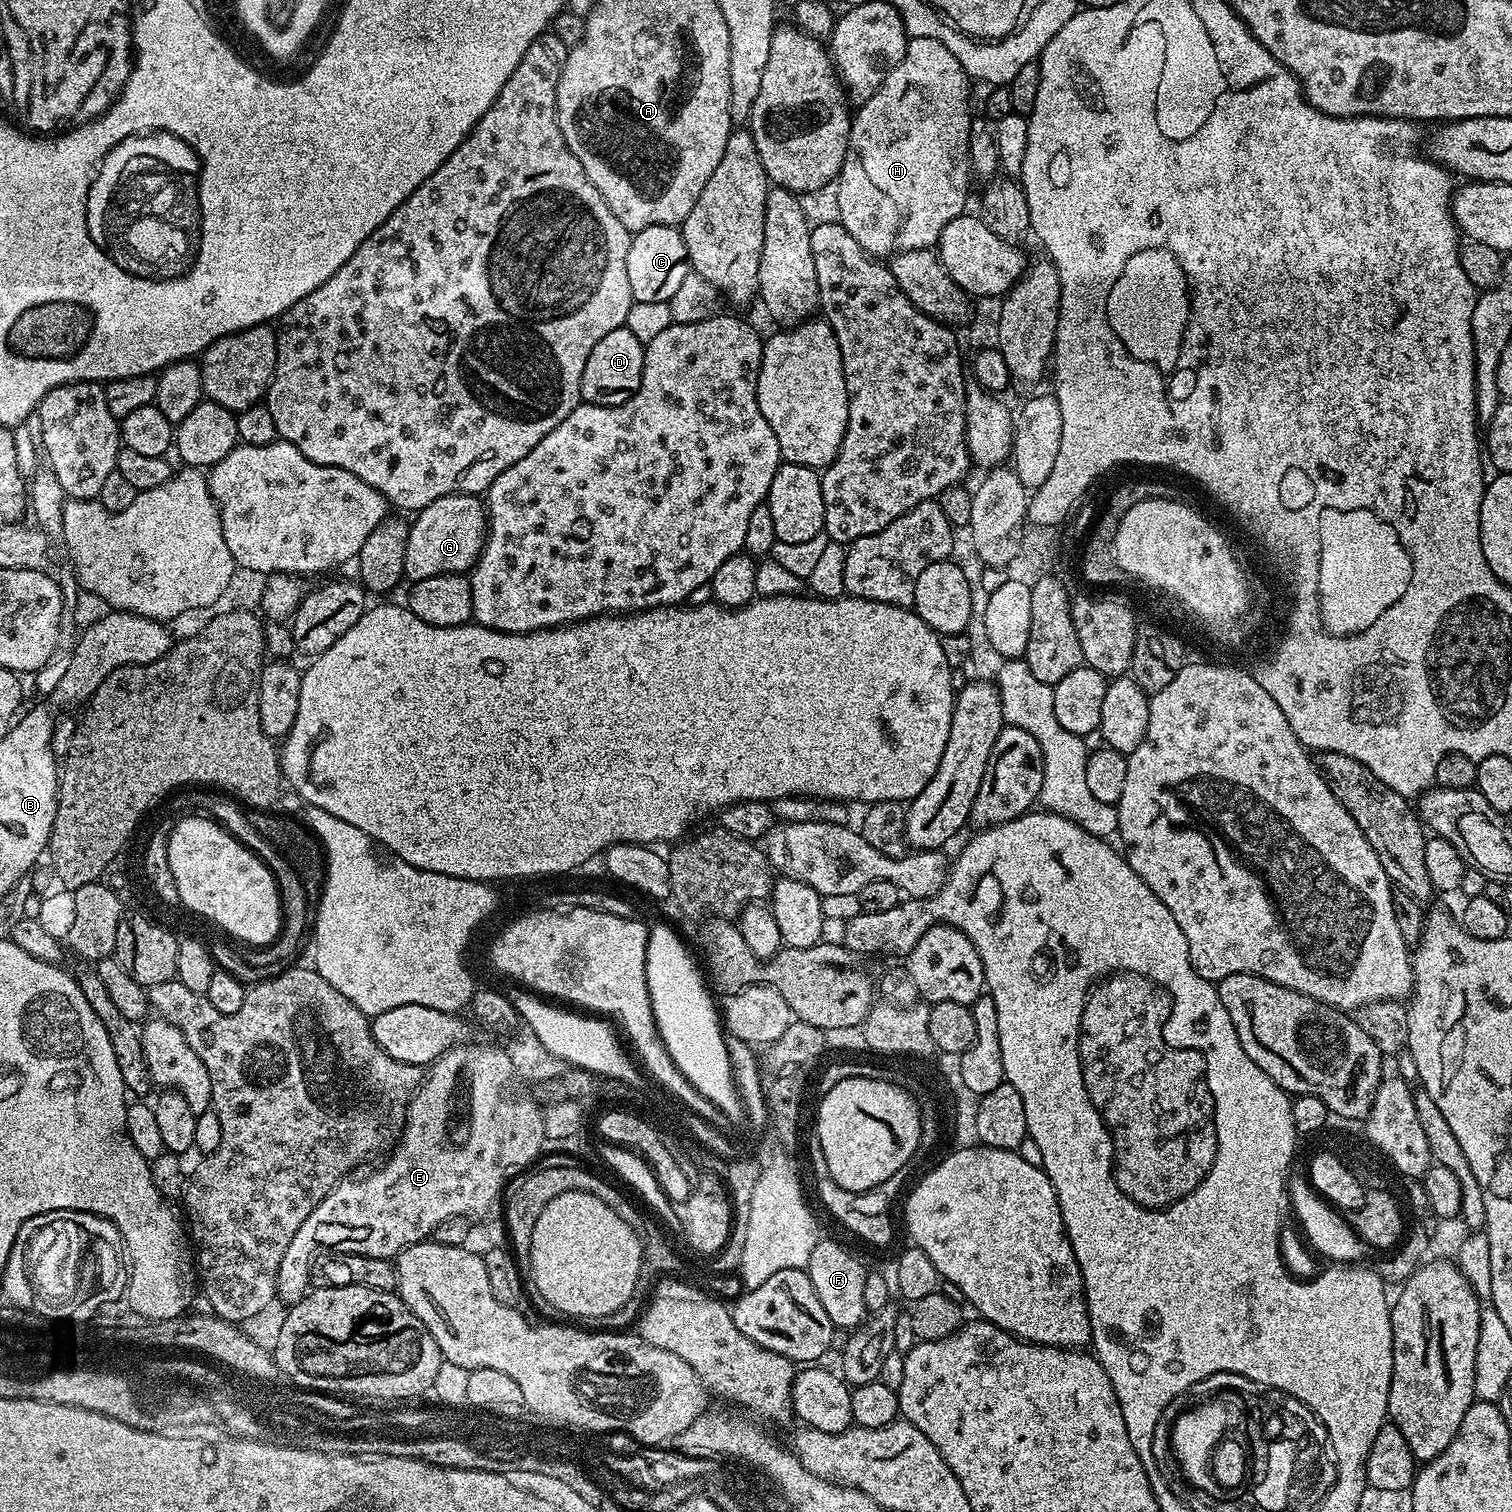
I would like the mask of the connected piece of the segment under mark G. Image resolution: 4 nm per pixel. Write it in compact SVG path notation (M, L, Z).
M451 492L430 502L430 506L415 513L411 521L406 542L405 577L415 582L438 574L467 573L476 565L476 559L484 549L487 531L488 513L479 495Z

